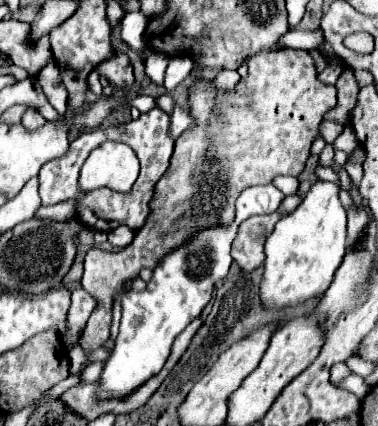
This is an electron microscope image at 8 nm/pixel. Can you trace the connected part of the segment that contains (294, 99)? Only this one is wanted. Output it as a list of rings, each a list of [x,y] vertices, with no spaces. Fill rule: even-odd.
[[[286,48],[252,56],[248,60],[248,78],[240,80],[234,94],[214,92],[212,82],[204,84],[196,80],[196,86],[190,90],[188,104],[196,120],[196,128],[192,128],[192,132],[184,132],[184,136],[176,140],[168,172],[156,184],[156,194],[150,204],[152,214],[146,220],[144,228],[136,232],[132,244],[128,244],[116,254],[98,248],[92,248],[86,254],[82,288],[98,300],[98,308],[92,312],[80,338],[84,350],[102,348],[102,344],[108,340],[112,322],[112,300],[124,282],[138,276],[142,268],[154,268],[170,250],[188,242],[198,230],[232,222],[234,202],[244,188],[256,184],[270,184],[272,178],[278,174],[298,176],[304,170],[306,158],[310,156],[310,144],[318,136],[318,126],[324,114],[336,106],[336,88],[318,82],[314,60],[306,50]]]

